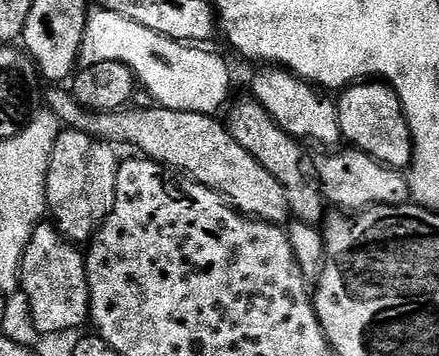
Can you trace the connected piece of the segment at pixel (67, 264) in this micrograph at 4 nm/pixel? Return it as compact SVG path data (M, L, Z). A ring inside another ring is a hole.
M41 222L25 246L19 267L21 291L28 296L33 322L40 334L82 329L91 315L87 285L87 261L84 253L60 234L54 223Z

